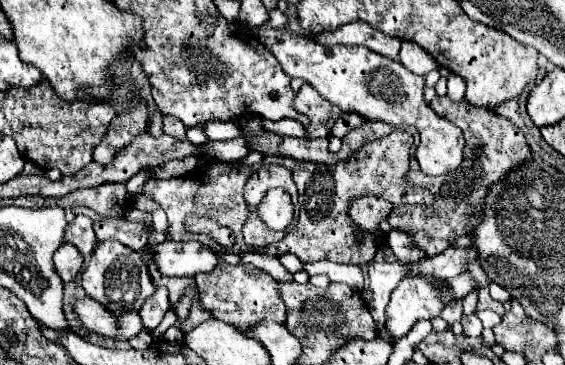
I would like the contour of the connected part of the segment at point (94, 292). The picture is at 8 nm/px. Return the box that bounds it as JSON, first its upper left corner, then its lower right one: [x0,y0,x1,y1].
[82,240,154,312]

